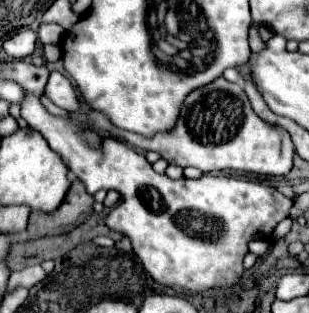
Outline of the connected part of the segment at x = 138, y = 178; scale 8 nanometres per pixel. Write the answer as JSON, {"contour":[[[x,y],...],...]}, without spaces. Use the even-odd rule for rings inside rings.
{"contour":[[[27,93],[23,105],[21,105],[21,117],[29,123],[29,127],[35,127],[49,143],[49,147],[59,153],[59,157],[65,161],[69,171],[77,175],[77,179],[85,185],[89,193],[95,193],[99,189],[115,189],[123,195],[123,203],[113,207],[109,215],[105,217],[105,225],[125,237],[131,239],[135,255],[141,259],[145,271],[161,285],[169,287],[183,287],[185,291],[201,293],[215,287],[233,287],[239,277],[243,275],[243,257],[248,253],[248,243],[261,233],[261,239],[267,239],[275,225],[283,221],[293,205],[291,199],[281,195],[277,189],[269,185],[261,185],[255,181],[235,179],[231,175],[203,175],[199,179],[169,179],[167,175],[159,175],[153,171],[152,165],[145,159],[145,155],[137,153],[129,145],[113,139],[103,137],[101,149],[87,147],[81,137],[77,135],[77,127],[69,125],[65,119],[49,115],[41,101]],[[155,191],[159,193],[165,207],[155,207]]]}

